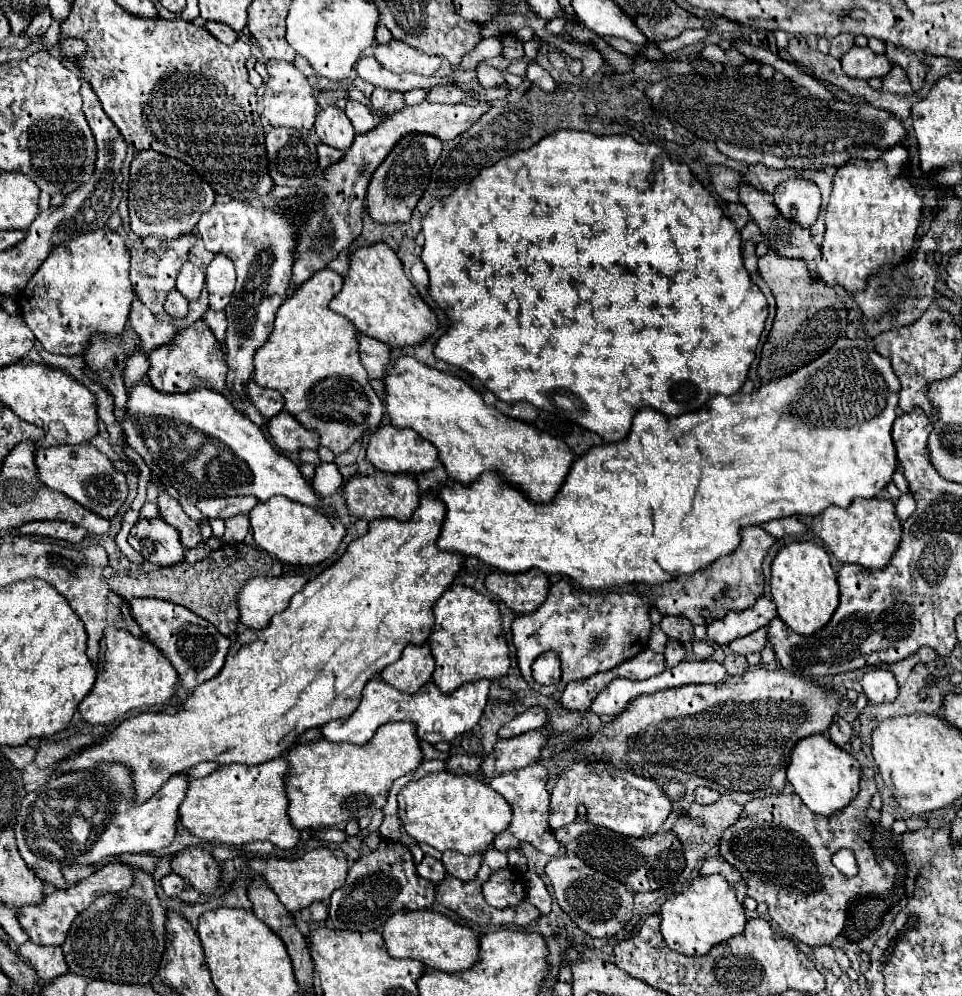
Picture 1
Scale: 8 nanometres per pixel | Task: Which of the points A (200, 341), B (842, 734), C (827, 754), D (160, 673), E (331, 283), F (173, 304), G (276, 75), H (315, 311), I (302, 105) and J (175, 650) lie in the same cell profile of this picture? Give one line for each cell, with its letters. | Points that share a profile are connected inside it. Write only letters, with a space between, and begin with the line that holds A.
A
B
C
D
E H
F
G I
J

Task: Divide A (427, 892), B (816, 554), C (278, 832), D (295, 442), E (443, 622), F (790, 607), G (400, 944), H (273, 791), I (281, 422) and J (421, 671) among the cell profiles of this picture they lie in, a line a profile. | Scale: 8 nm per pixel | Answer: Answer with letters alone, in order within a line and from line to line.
A
B F
C H
D I
E
G
J

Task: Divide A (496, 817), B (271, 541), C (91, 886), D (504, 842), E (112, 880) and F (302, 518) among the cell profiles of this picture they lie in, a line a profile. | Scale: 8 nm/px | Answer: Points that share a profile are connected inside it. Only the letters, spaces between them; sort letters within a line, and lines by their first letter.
A
B F
C E
D

